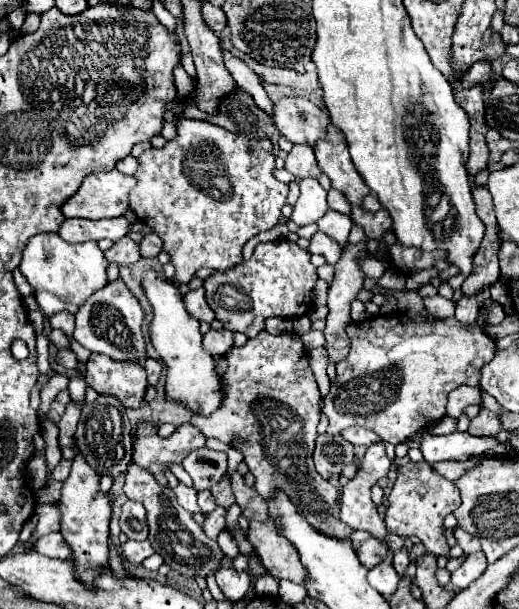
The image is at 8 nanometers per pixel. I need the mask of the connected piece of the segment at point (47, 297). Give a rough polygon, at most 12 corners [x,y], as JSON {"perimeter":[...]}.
{"perimeter":[[32,237],[18,269],[40,307],[30,323],[76,309],[108,281],[94,241]]}

